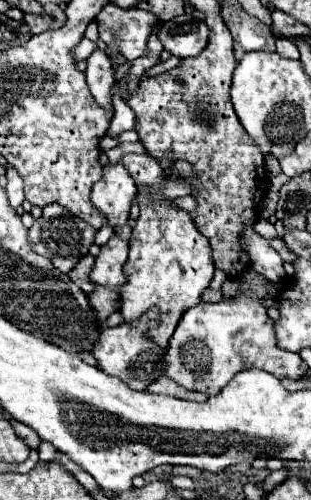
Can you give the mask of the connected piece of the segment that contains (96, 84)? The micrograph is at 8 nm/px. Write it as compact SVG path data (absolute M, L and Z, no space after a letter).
M96 49L96 51L88 57L86 79L88 79L88 87L90 87L92 95L94 95L94 99L96 99L102 107L108 107L110 101L112 101L110 87L114 85L114 69L112 69L110 57L108 57L102 49Z

